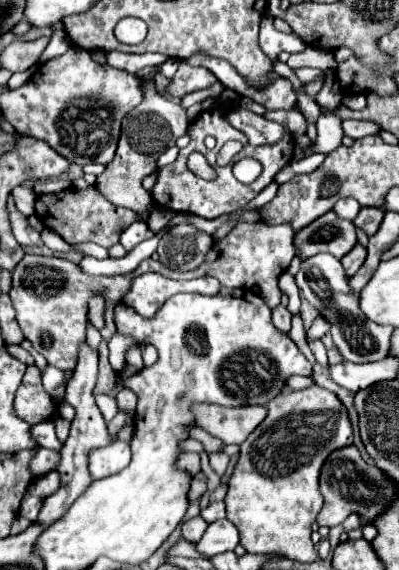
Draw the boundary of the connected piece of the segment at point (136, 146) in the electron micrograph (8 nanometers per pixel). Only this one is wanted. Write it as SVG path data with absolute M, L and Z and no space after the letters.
M155 68L155 72L147 76L147 80L149 80L147 100L143 100L139 106L135 106L135 110L131 110L131 114L127 114L127 118L123 118L123 128L121 128L117 154L105 166L105 172L97 176L97 190L113 206L123 206L123 208L129 208L129 210L133 210L137 214L147 212L147 208L153 202L149 192L141 186L141 180L147 174L155 172L157 158L167 148L171 148L177 142L177 138L181 138L187 132L187 126L189 126L185 110L177 102L173 102L173 100L161 96L159 92L155 92L153 76L157 72L159 72L159 68Z

